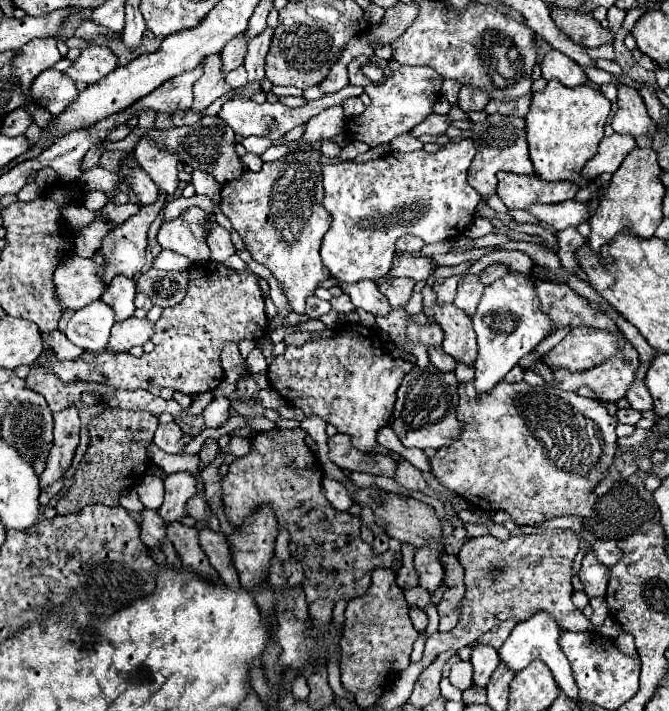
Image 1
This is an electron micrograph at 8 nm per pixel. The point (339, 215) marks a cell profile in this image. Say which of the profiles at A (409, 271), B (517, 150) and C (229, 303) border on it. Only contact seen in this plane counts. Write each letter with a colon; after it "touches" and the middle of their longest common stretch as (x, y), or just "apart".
A: touches (391, 262)
B: touches (468, 169)
C: apart

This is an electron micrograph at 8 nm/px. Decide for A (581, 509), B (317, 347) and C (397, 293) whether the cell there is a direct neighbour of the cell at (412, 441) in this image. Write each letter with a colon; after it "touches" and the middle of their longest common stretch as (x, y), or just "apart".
A: touches (458, 418)
B: touches (399, 387)
C: apart

